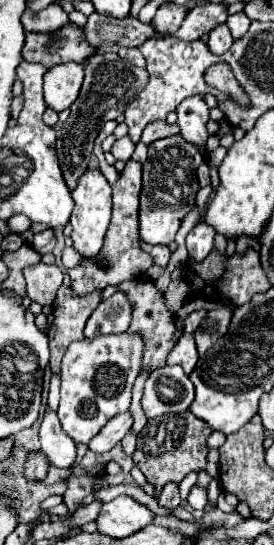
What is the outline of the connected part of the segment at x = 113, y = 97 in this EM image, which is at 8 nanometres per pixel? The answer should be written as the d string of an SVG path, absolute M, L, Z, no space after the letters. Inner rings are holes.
M103 51L89 59L85 67L85 81L81 93L71 105L71 115L67 117L61 137L57 139L59 165L63 171L63 179L67 181L67 187L71 191L79 183L79 177L87 171L89 157L93 153L93 141L99 135L99 129L105 125L105 121L123 115L125 107L137 97L137 93L147 85L147 81L149 73L145 69L139 69L129 61L121 59L115 51Z

